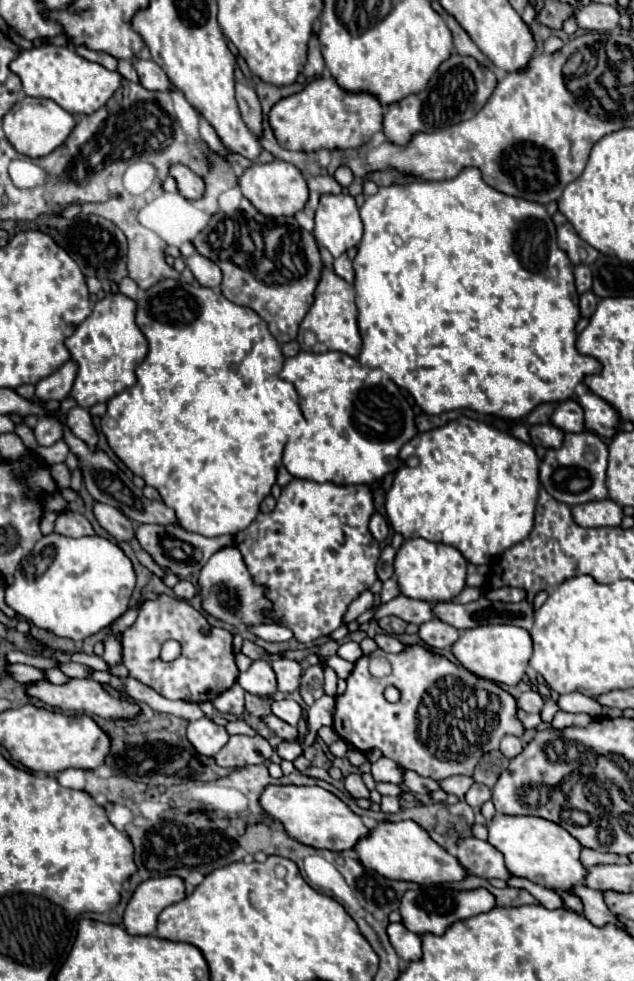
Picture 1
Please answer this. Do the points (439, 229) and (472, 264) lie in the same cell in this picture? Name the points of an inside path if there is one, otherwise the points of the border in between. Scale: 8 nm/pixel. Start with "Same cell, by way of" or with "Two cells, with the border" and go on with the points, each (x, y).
Same cell, by way of (449, 245), (456, 247)

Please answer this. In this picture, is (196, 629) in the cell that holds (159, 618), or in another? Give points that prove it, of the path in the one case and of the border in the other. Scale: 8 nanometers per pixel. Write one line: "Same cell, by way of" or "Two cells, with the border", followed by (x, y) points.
Same cell, by way of (179, 618)

